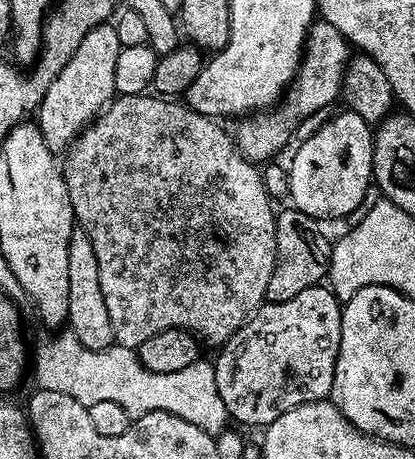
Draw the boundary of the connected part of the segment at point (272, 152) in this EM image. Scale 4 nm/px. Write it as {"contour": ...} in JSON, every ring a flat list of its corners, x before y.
{"contour":[[323,20,313,21,308,29,308,39,304,42,304,53,295,78,288,83,279,102,263,111,244,116,234,129,236,147,257,164,267,163,277,157,276,153,292,138,292,133,307,120,311,114,324,110,332,101,340,98,344,73,348,67,350,43,334,28,334,24]]}

